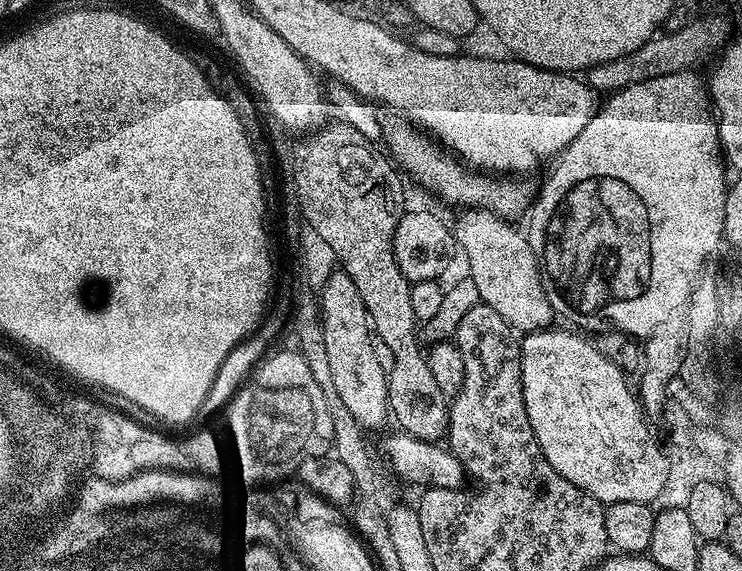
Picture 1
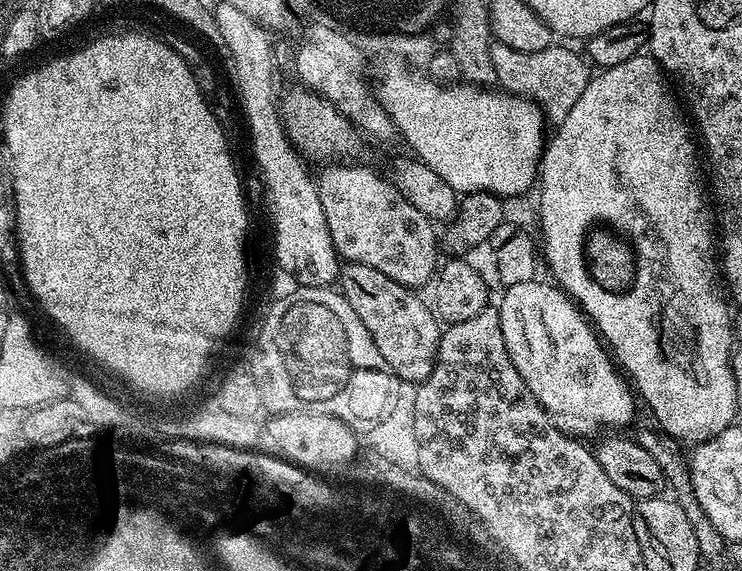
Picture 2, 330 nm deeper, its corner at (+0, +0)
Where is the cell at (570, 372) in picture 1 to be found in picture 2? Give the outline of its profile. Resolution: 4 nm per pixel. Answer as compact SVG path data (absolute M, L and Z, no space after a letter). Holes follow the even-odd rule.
M535 278L505 287L502 292L504 297L501 298L500 304L498 303L502 338L506 342L510 362L514 362L514 370L518 370L525 386L544 407L544 413L548 415L552 427L557 428L559 432L564 432L567 436L585 438L584 436L592 435L595 437L601 430L627 429L624 427L631 422L637 404L629 381L618 371L609 349L564 289L552 282L543 284L540 280Z

